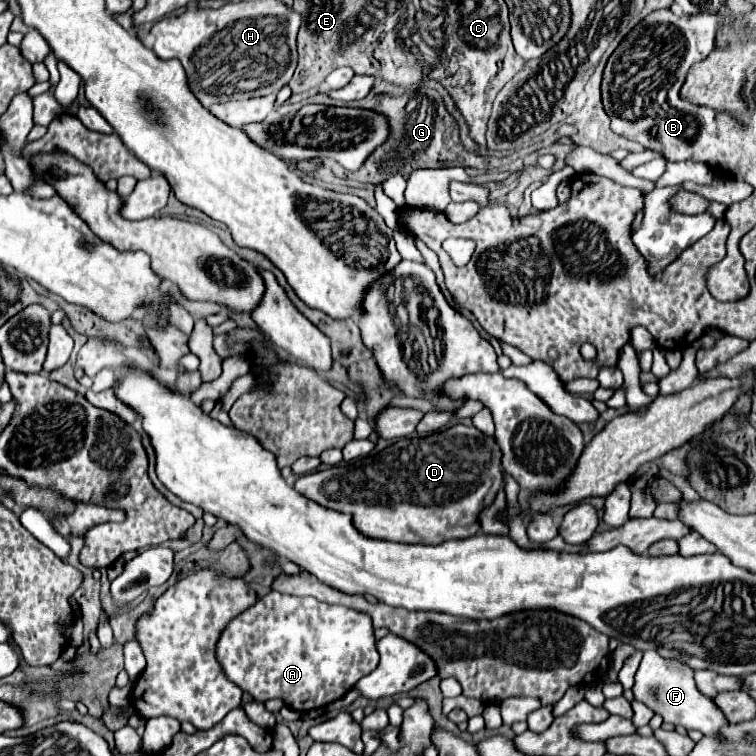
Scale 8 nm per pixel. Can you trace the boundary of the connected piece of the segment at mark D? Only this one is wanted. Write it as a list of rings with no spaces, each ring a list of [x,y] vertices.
[[[454,425],[446,431],[438,431],[426,437],[404,437],[394,445],[366,455],[362,459],[342,463],[330,469],[308,473],[296,479],[294,487],[298,493],[326,505],[328,509],[350,513],[356,529],[368,533],[368,537],[380,537],[400,543],[442,543],[448,539],[472,537],[480,531],[478,515],[486,507],[486,495],[498,479],[498,491],[504,487],[502,451],[494,435],[484,435],[474,425]]]

